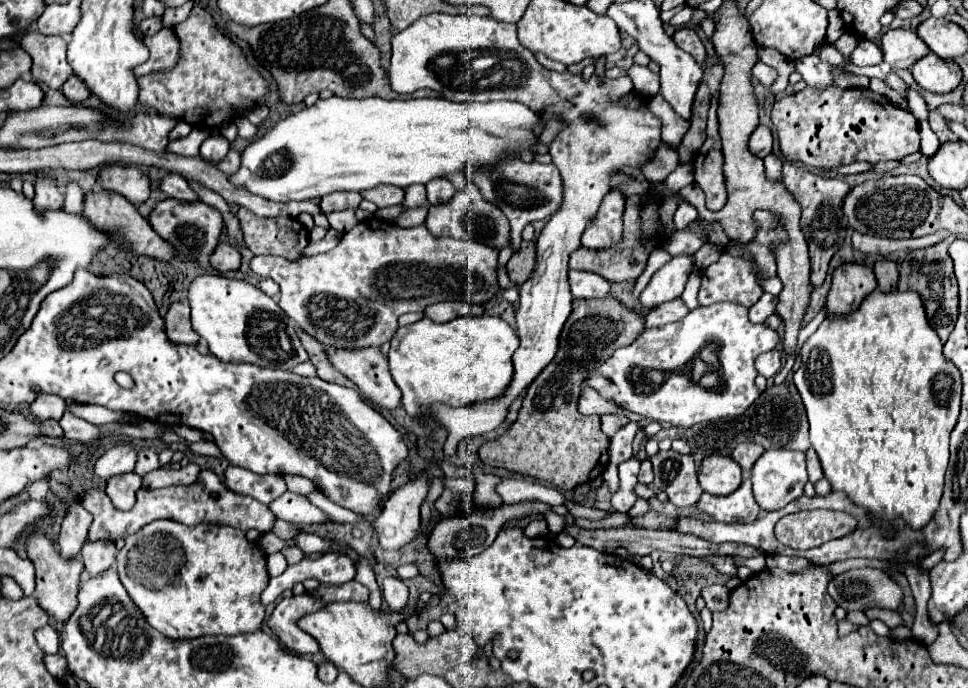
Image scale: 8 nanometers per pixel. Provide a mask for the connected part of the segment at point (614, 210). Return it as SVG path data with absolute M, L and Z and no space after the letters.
M608 192L598 208L598 224L592 224L582 234L584 248L610 248L622 240L622 216L624 196L620 192Z

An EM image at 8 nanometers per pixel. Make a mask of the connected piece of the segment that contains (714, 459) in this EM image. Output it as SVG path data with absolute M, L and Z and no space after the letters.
M706 456L698 470L698 480L704 492L732 494L742 482L742 470L730 456Z

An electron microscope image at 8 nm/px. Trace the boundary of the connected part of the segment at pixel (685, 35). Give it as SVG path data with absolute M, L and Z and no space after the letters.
M680 28L680 30L676 30L674 36L672 36L672 40L682 50L686 50L688 54L692 54L698 64L702 64L702 66L706 64L706 48L704 48L702 40L698 38L698 34L692 28Z

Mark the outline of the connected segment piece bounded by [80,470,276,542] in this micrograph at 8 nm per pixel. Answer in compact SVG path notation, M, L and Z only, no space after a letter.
M202 470L198 480L192 486L168 486L168 488L160 488L160 490L140 488L136 492L136 504L128 512L116 510L108 498L108 494L102 488L84 492L84 496L80 498L80 504L94 518L94 522L90 526L90 534L88 534L90 542L98 542L98 540L116 542L118 538L128 538L130 534L138 532L148 522L160 520L160 518L170 518L170 520L182 522L186 526L196 526L200 522L228 524L234 528L242 528L244 532L248 532L250 528L258 528L264 534L272 528L272 524L276 520L266 504L262 504L250 496L242 496L242 494L228 490L212 470Z

